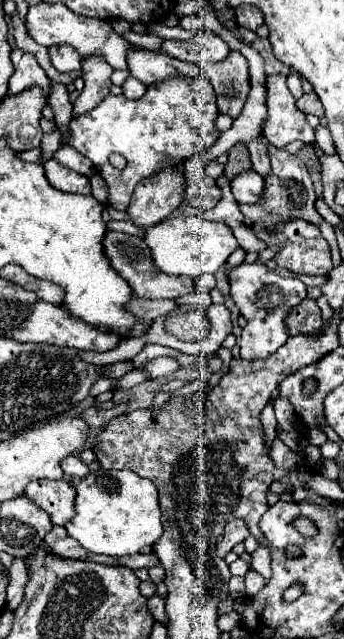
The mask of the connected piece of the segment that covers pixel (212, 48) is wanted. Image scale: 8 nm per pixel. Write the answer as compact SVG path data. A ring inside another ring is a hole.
M202 28L192 40L164 40L162 50L184 62L222 62L230 54L228 44L208 28Z

